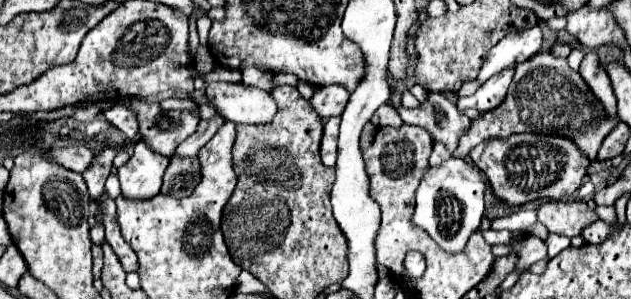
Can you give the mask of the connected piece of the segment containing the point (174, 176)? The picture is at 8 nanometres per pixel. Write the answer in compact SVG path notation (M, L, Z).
M172 157L164 175L162 191L172 197L188 197L200 183L200 175L198 157Z

